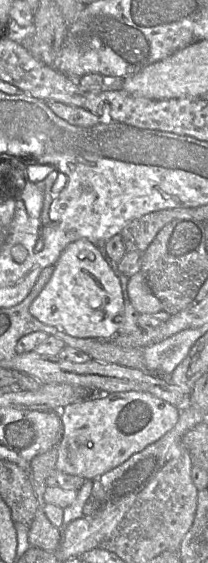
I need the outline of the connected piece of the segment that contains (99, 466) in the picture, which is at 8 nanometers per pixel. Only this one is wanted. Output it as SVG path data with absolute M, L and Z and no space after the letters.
M118 392L77 402L56 411L63 434L59 441L56 469L95 480L119 466L130 456L162 438L175 427L180 411L172 404L145 392Z

